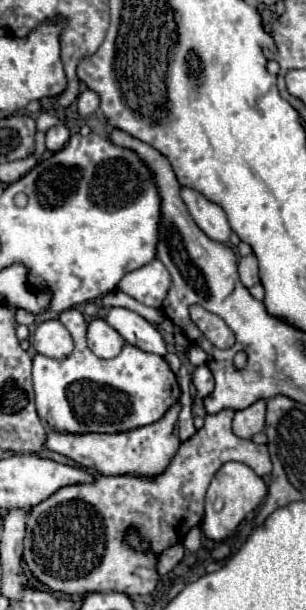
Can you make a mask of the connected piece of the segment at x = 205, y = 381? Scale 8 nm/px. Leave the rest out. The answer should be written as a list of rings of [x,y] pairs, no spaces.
[[[200,365],[198,371],[194,369],[192,375],[190,375],[190,379],[192,379],[192,383],[194,383],[196,391],[198,391],[198,397],[204,399],[206,395],[212,393],[212,389],[214,389],[214,379],[212,379],[210,369],[206,369],[206,365]]]

